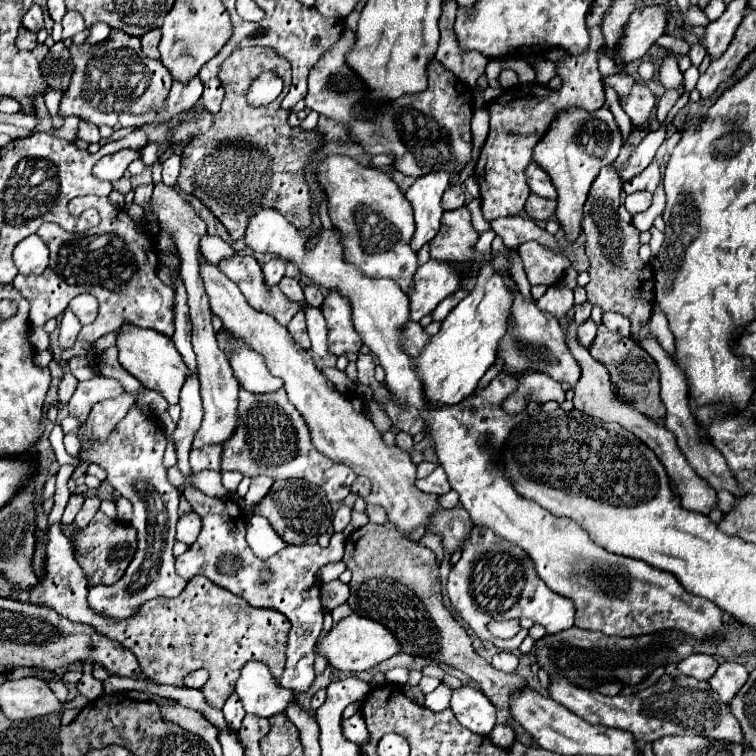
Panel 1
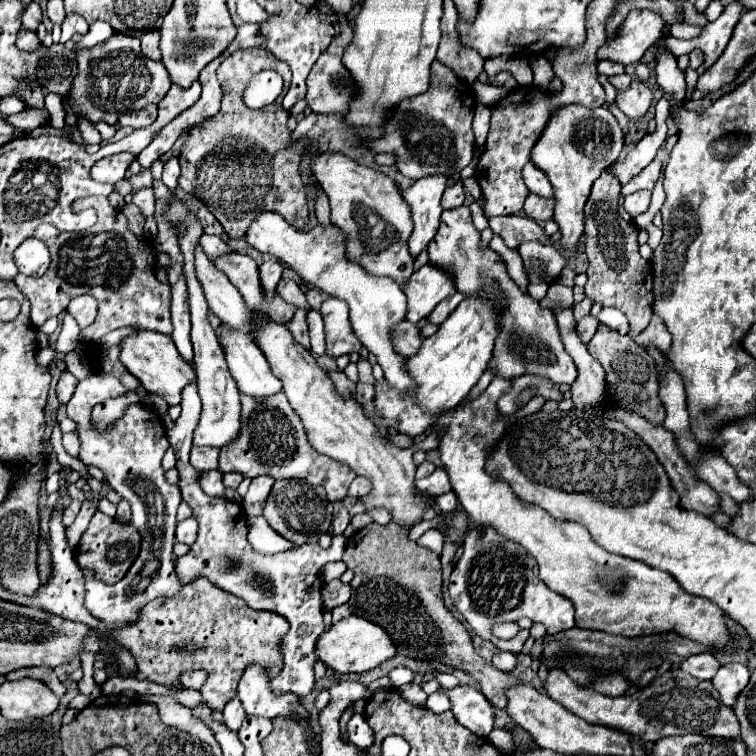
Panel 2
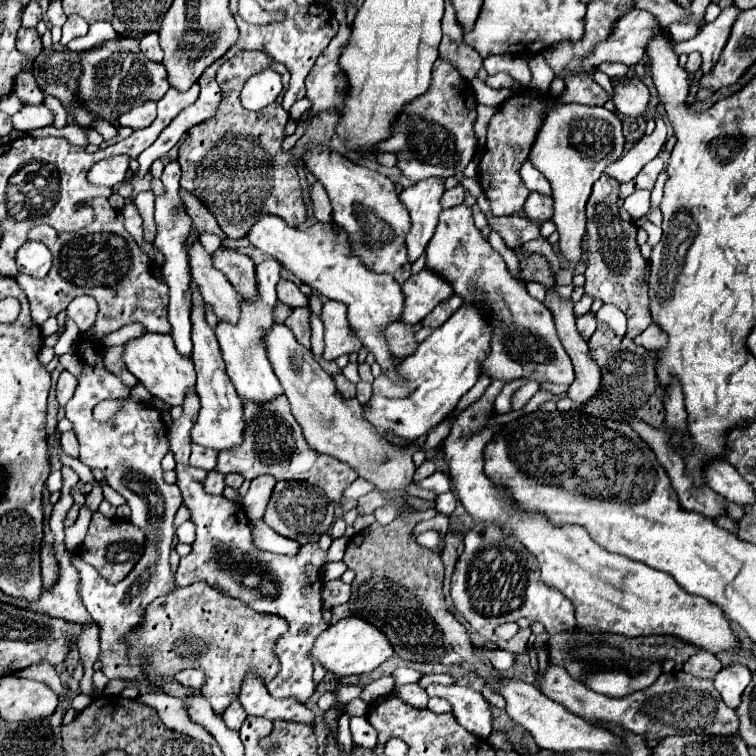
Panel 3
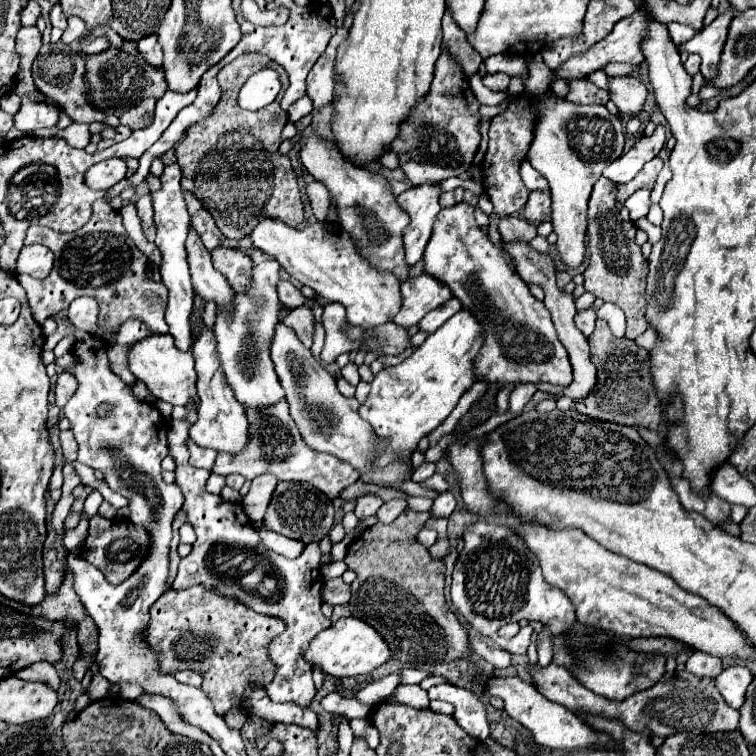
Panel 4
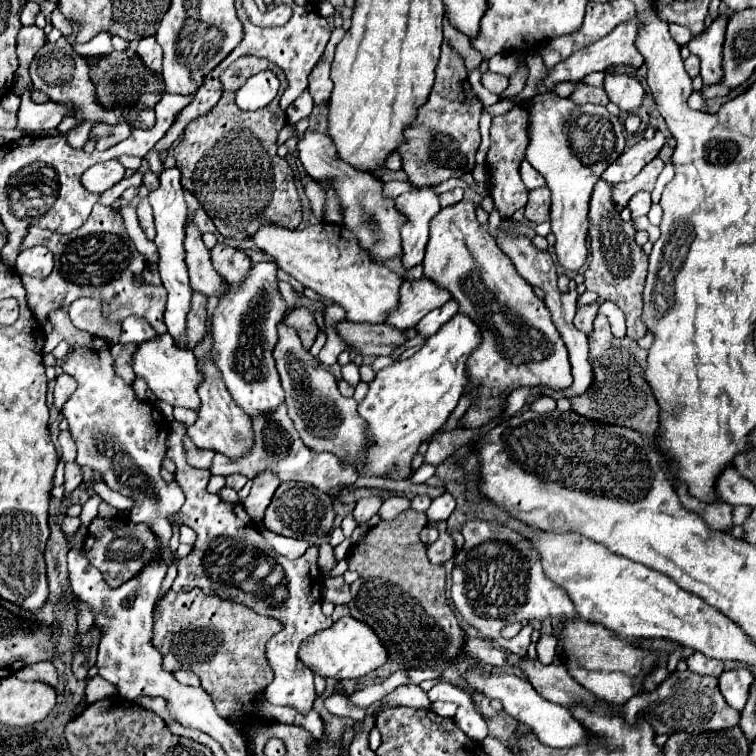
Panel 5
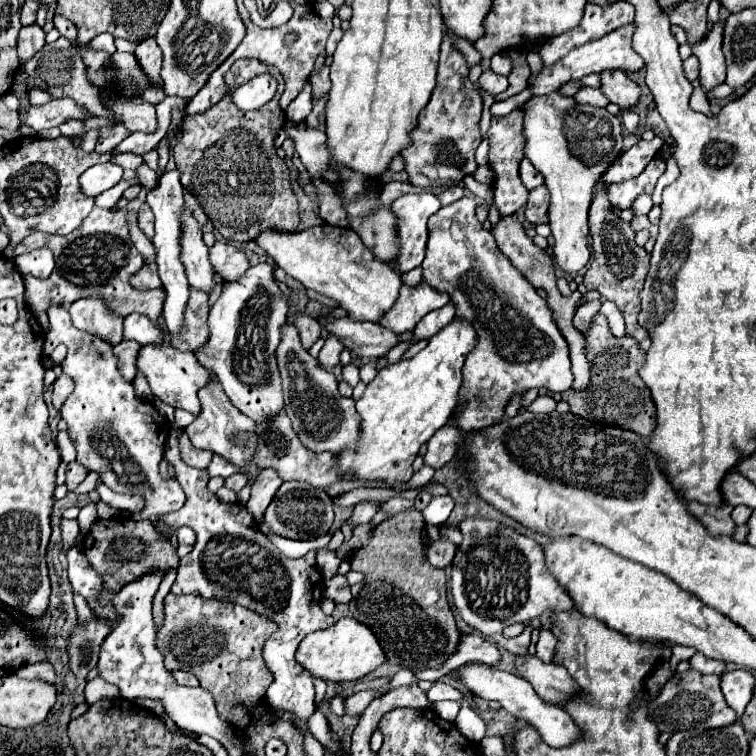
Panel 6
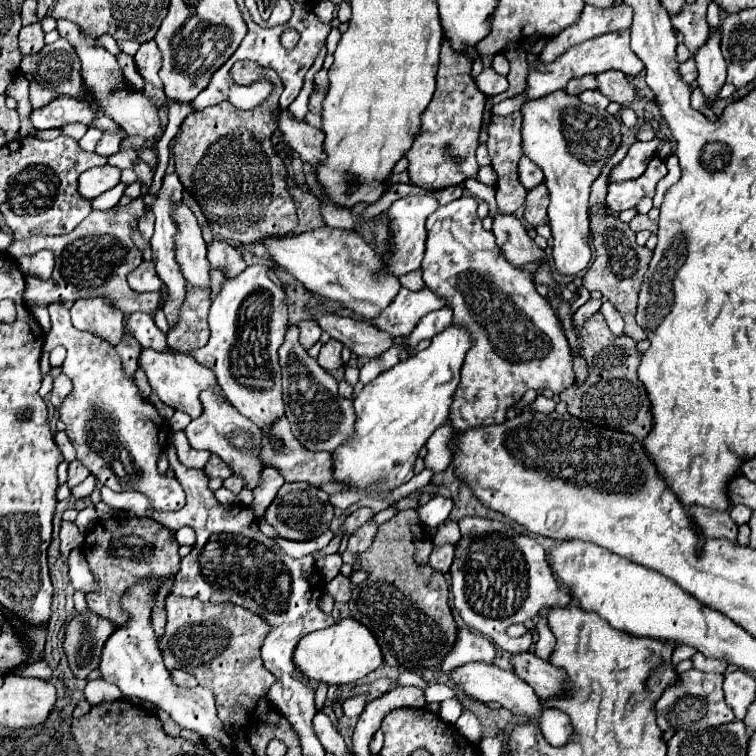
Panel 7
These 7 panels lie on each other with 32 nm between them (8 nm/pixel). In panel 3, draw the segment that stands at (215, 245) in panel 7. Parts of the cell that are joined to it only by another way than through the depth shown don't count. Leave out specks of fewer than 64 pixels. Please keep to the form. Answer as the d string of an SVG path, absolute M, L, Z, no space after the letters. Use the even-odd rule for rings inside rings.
M218 250L214 254L214 266L226 274L226 278L232 282L232 286L238 290L238 294L254 302L258 294L258 284L256 284L256 266L252 258L236 252L236 250Z

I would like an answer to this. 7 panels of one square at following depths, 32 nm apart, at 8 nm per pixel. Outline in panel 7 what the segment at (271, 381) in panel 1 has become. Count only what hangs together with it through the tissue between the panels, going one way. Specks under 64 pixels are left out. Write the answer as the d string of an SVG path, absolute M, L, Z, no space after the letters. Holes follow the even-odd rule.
M256 264L256 266L248 266L240 276L222 282L222 290L218 298L212 302L210 316L208 316L210 340L204 348L192 352L192 356L200 364L214 370L218 384L222 386L228 402L246 418L250 418L256 426L270 426L276 418L284 414L280 366L278 366L276 350L284 342L284 332L288 328L288 304L286 304L284 290L270 280L268 272L270 272L268 264Z

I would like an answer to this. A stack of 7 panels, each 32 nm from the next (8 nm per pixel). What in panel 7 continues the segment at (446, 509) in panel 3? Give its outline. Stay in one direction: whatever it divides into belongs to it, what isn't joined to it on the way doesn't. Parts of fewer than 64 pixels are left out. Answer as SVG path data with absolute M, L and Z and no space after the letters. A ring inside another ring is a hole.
M432 496L432 500L418 510L422 524L424 524L424 526L440 526L442 522L448 520L452 506L454 506L454 504L452 504L450 498Z

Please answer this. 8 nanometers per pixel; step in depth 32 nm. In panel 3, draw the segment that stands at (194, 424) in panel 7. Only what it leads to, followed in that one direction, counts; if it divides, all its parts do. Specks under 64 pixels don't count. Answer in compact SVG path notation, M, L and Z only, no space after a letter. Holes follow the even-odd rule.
M194 280L190 282L192 290L192 360L196 366L196 392L200 396L202 408L196 420L196 426L192 428L192 442L216 450L228 450L242 442L244 432L244 418L242 418L242 400L236 396L236 388L232 388L232 382L228 380L228 374L224 372L224 360L220 356L220 346L214 336L214 330L206 322L206 302L200 296L200 290L196 288Z

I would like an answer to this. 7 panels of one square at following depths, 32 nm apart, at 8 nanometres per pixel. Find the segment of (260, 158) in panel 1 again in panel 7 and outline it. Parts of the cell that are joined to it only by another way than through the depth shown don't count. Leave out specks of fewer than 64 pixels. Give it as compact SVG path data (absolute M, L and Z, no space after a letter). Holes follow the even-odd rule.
M236 62L230 70L230 78L236 84L252 84L256 78L268 77L276 86L272 96L268 98L268 104L260 104L254 110L238 110L234 104L224 100L222 104L204 108L202 112L190 114L180 128L180 134L176 136L172 156L176 162L176 172L180 176L180 182L184 188L196 198L200 204L204 216L212 224L214 234L218 234L224 240L234 240L240 244L252 244L258 242L264 236L286 236L292 234L298 226L296 216L296 202L290 196L288 190L288 170L278 158L278 152L272 144L272 132L278 126L278 98L283 91L282 80L272 68L260 68L256 62Z

